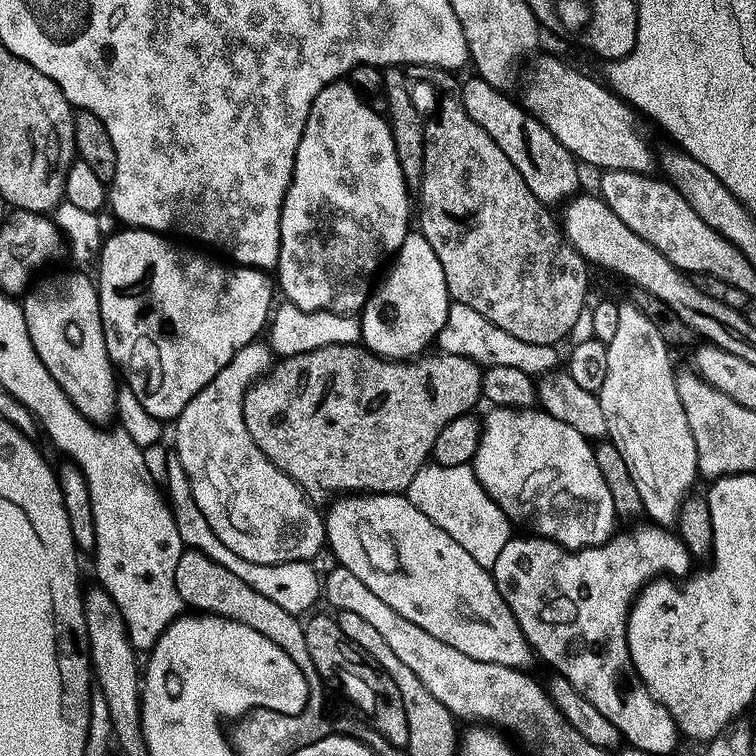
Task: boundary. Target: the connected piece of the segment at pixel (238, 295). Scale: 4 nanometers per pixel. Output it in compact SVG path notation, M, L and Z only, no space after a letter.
M127 226L119 229L112 237L105 239L100 246L98 265L100 264L100 276L98 275L98 291L100 293L100 313L102 314L102 326L104 327L104 337L106 338L106 350L110 354L113 365L118 369L123 383L142 402L142 407L146 414L150 414L161 422L175 421L176 417L182 414L182 410L187 406L204 387L211 382L242 350L247 344L253 343L260 331L265 331L270 320L272 308L272 288L274 292L274 280L267 271L258 268L245 268L242 264L225 262L223 259L211 260L208 256L203 256L200 252L187 252L184 248L179 248L176 244L171 244L167 235L150 232L146 228L130 228Z

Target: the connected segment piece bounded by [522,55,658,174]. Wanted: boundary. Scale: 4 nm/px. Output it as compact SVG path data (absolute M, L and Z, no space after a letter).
M537 55L531 61L532 73L524 84L522 103L535 120L542 122L581 165L593 164L596 170L653 171L658 164L652 148L636 125L637 113L599 79L571 68L556 56Z

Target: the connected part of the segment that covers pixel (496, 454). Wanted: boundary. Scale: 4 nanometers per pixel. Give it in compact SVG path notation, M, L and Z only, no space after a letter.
M493 407L491 411L488 417L483 417L478 450L471 466L486 494L494 498L509 521L516 526L521 524L533 537L552 540L567 549L597 547L611 540L618 528L616 507L589 440L578 434L574 426L566 426L566 422L558 422L549 412L535 407Z

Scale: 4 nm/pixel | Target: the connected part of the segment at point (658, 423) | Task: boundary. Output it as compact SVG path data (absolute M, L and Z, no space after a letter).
M624 302L618 310L618 331L607 347L606 378L598 391L602 410L606 414L607 439L626 458L626 466L630 466L638 494L642 494L647 519L657 526L675 525L680 508L693 491L692 483L698 480L698 454L690 422L686 420L686 410L682 408L682 398L676 389L677 373L672 372L669 345L664 343L662 334L658 334L654 322L650 322L650 318L646 318L636 304Z

